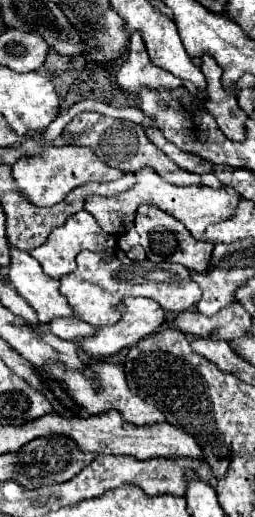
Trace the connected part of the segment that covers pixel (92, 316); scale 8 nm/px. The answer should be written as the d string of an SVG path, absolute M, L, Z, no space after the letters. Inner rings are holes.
M123 250L119 252L81 252L77 256L77 270L59 278L59 290L67 298L73 314L91 326L107 326L119 320L115 306L123 296L147 296L153 298L165 312L183 312L191 310L197 300L201 300L201 288L191 280L191 274L185 266L129 262ZM167 272L177 274L179 280L169 280Z

